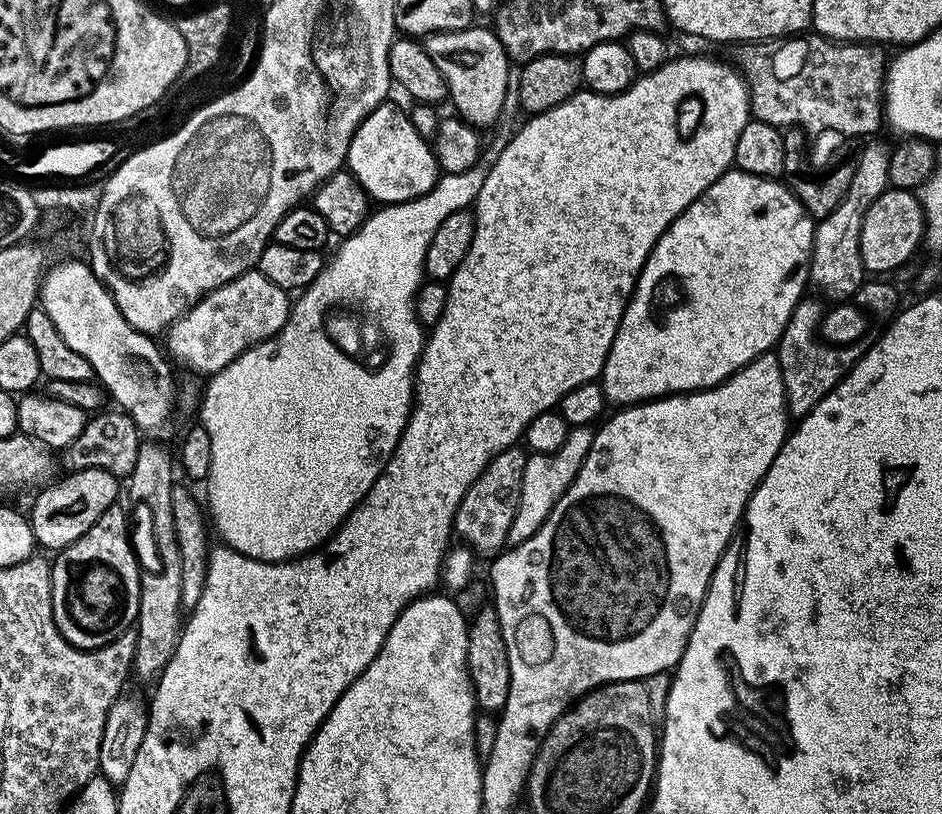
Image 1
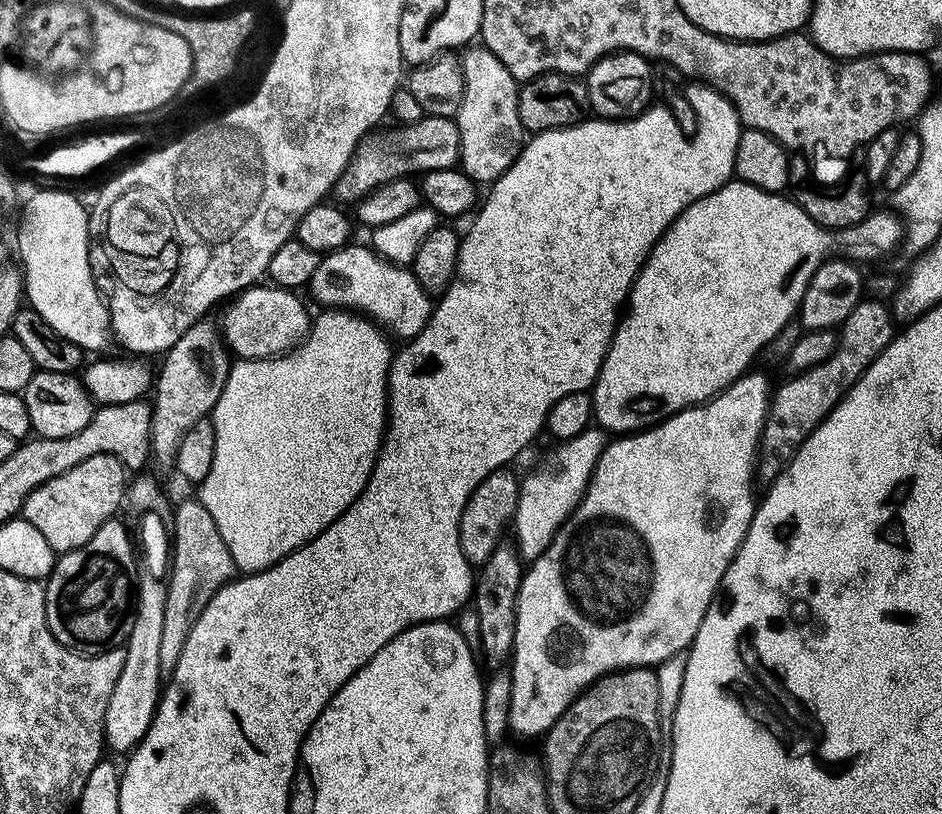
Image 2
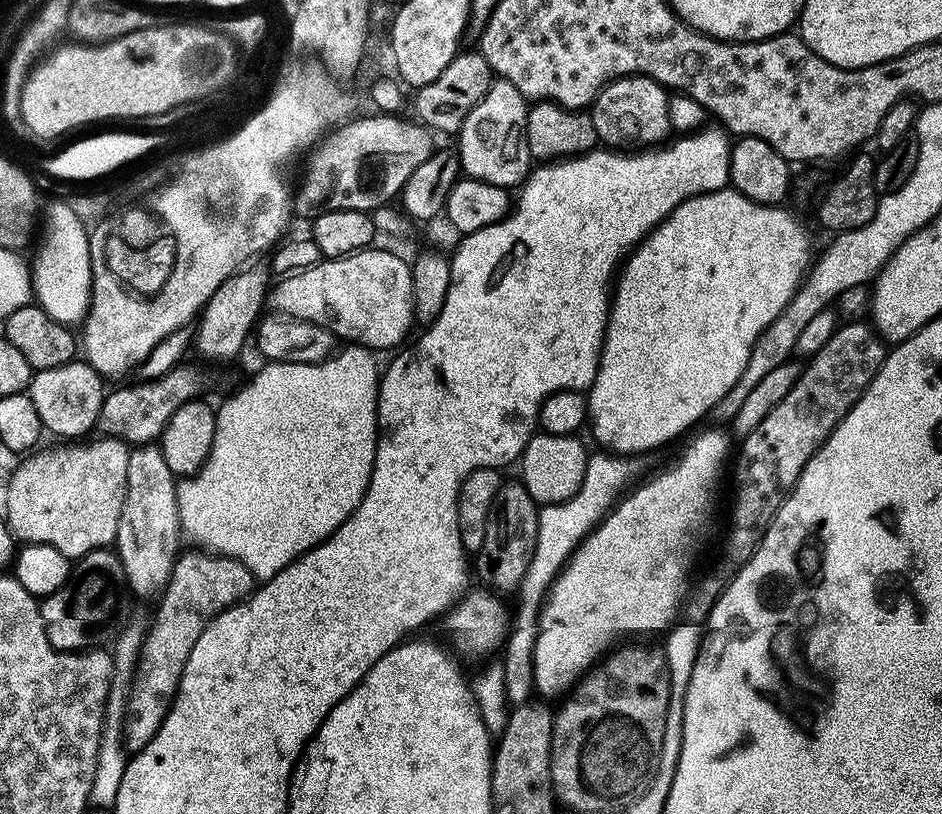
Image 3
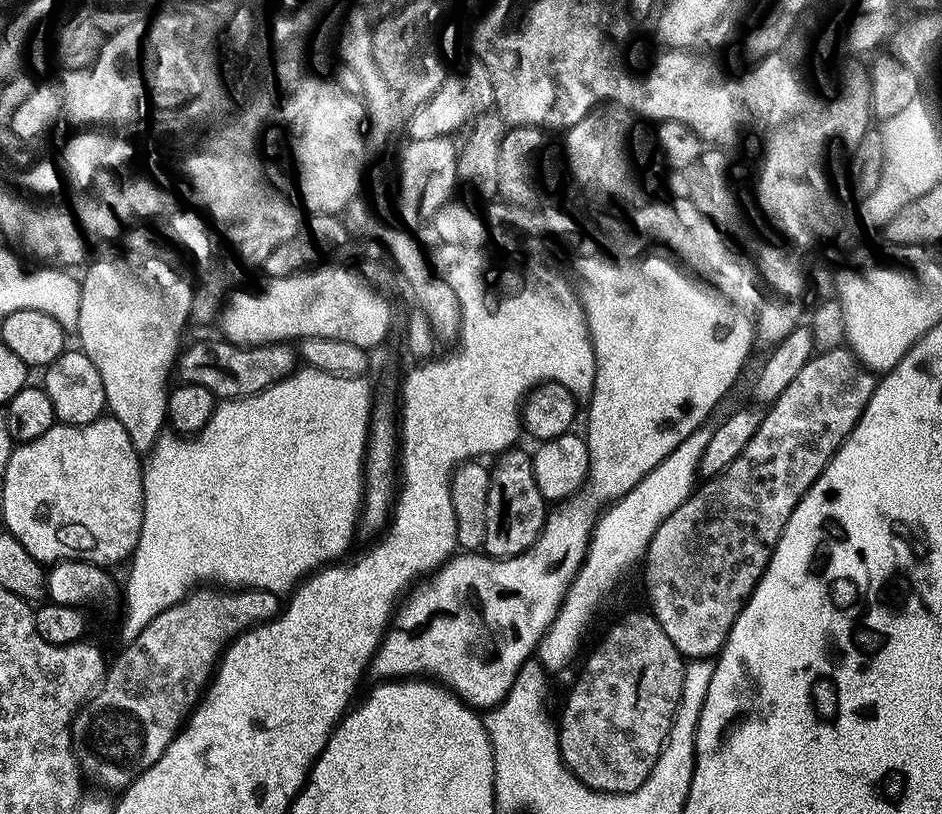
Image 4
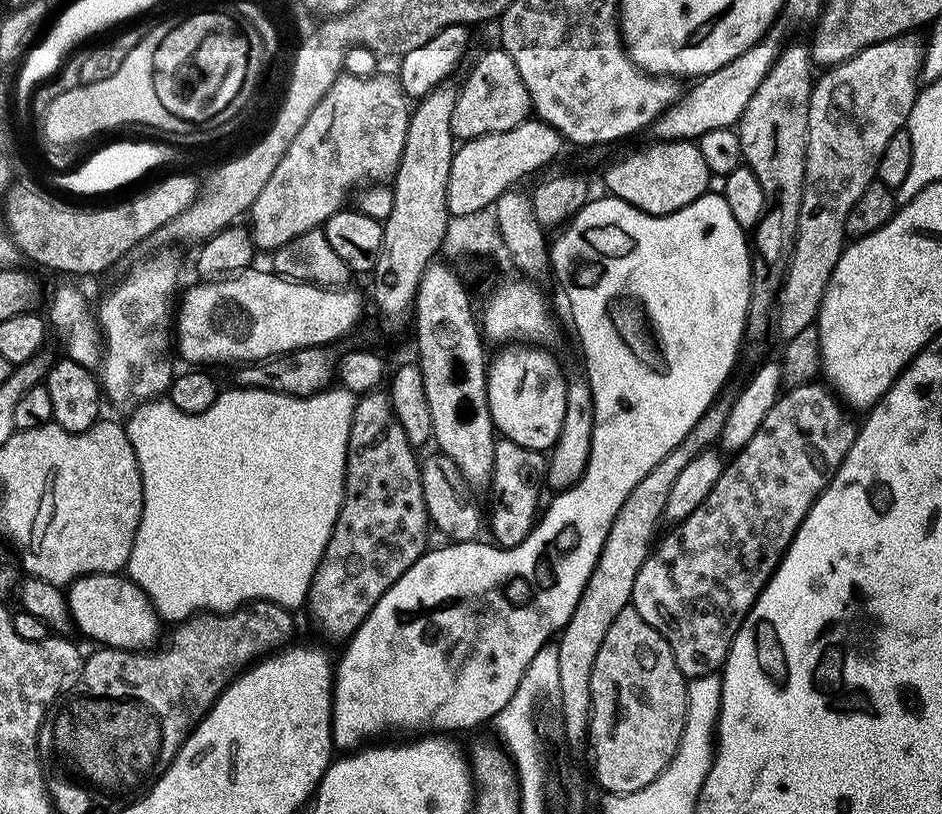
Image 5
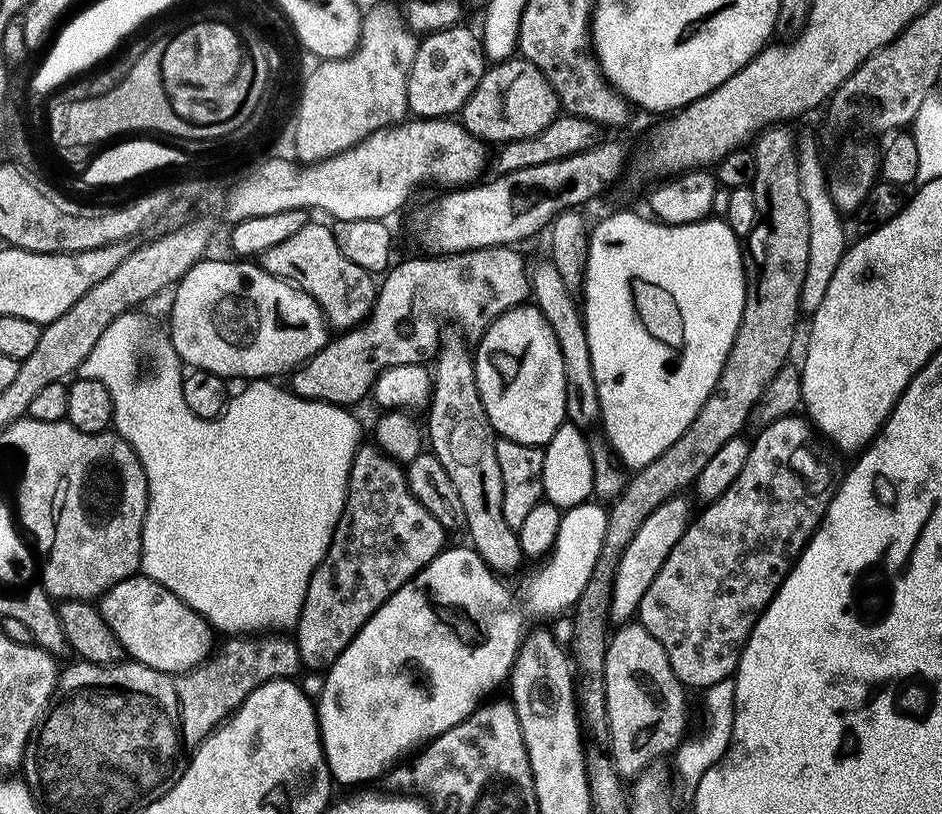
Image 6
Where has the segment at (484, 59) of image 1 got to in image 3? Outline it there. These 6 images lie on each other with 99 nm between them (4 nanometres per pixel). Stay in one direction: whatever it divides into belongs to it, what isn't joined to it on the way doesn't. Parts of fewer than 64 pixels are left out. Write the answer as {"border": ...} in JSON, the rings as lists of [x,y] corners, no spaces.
{"border":[[[499,78],[491,81],[488,93],[469,110],[458,133],[458,161],[465,177],[507,190],[515,189],[527,177],[534,164],[526,138],[529,107],[529,101],[510,81]]]}

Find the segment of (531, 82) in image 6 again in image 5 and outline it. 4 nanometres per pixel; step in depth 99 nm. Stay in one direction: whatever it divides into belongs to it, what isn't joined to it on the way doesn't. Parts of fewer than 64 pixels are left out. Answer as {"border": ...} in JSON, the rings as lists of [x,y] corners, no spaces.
{"border":[[[493,48],[477,60],[464,84],[459,87],[451,115],[451,132],[459,141],[510,131],[527,120],[531,113],[529,92],[514,60],[502,48]]]}

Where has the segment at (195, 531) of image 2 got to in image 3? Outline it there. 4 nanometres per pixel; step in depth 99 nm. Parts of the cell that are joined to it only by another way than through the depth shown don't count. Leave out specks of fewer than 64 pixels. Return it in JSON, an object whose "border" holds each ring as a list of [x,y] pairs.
{"border":[[[207,550],[192,551],[196,552],[181,551],[177,555],[168,582],[159,593],[156,617],[148,632],[146,628],[140,645],[124,722],[124,746],[132,754],[142,751],[154,734],[158,734],[180,691],[180,679],[190,650],[194,650],[194,642],[198,642],[204,628],[224,609],[247,600],[258,587],[257,573],[242,566],[242,562]]]}

